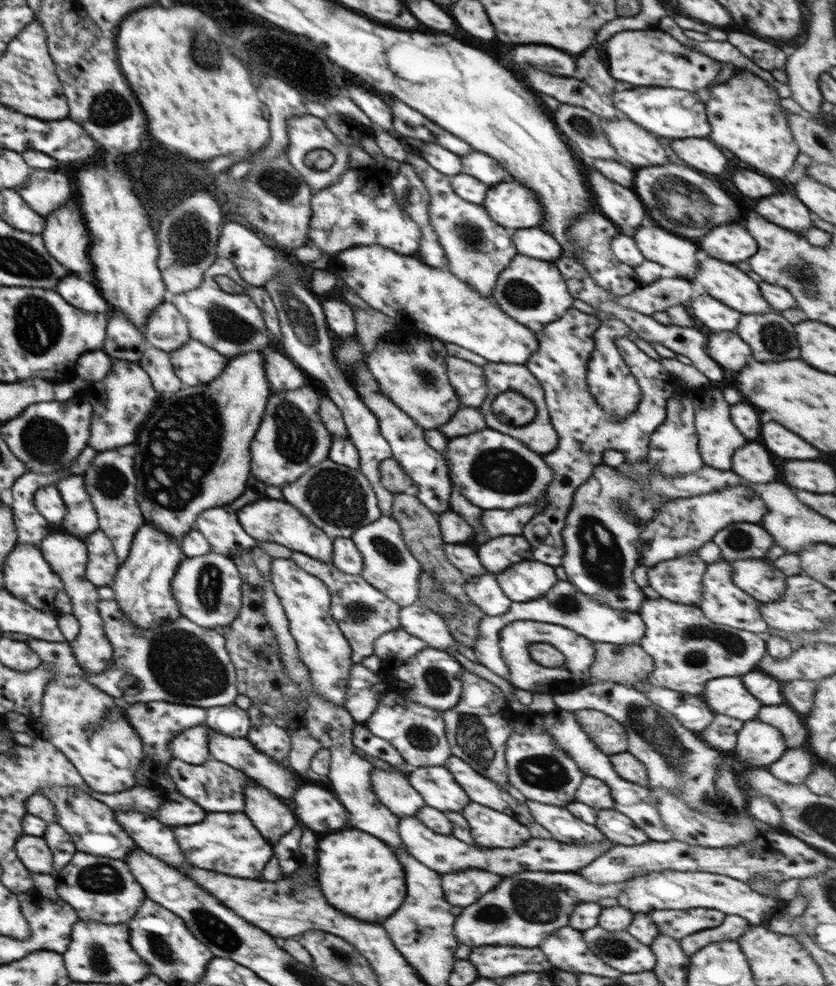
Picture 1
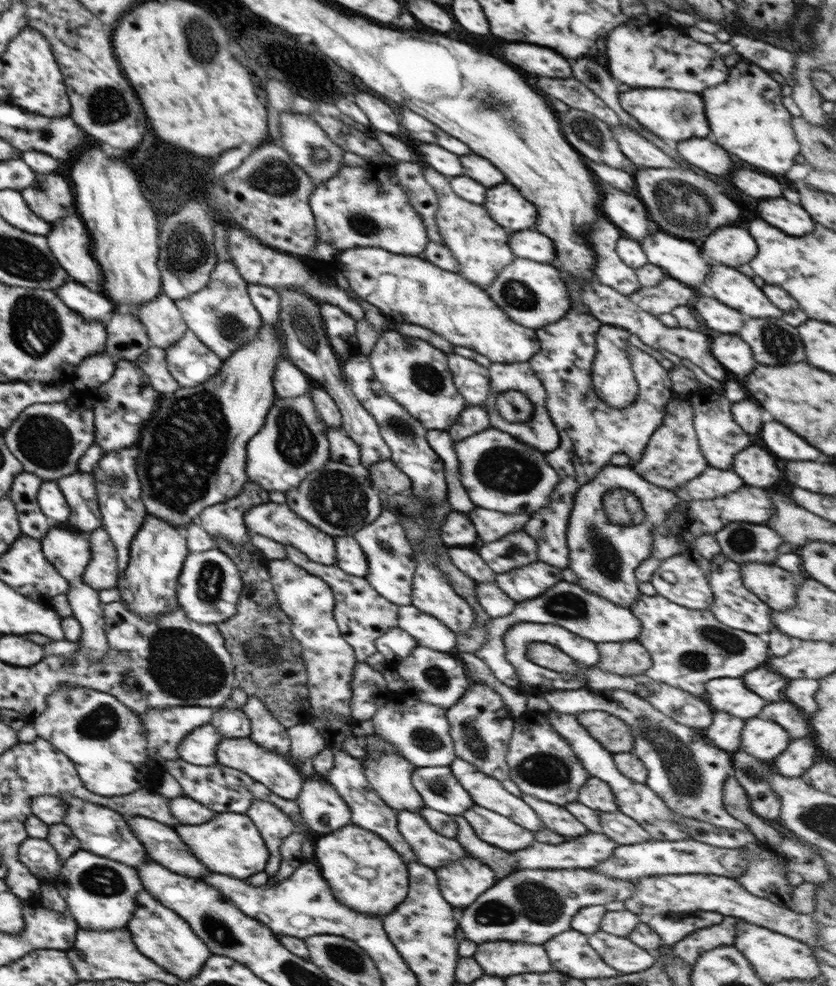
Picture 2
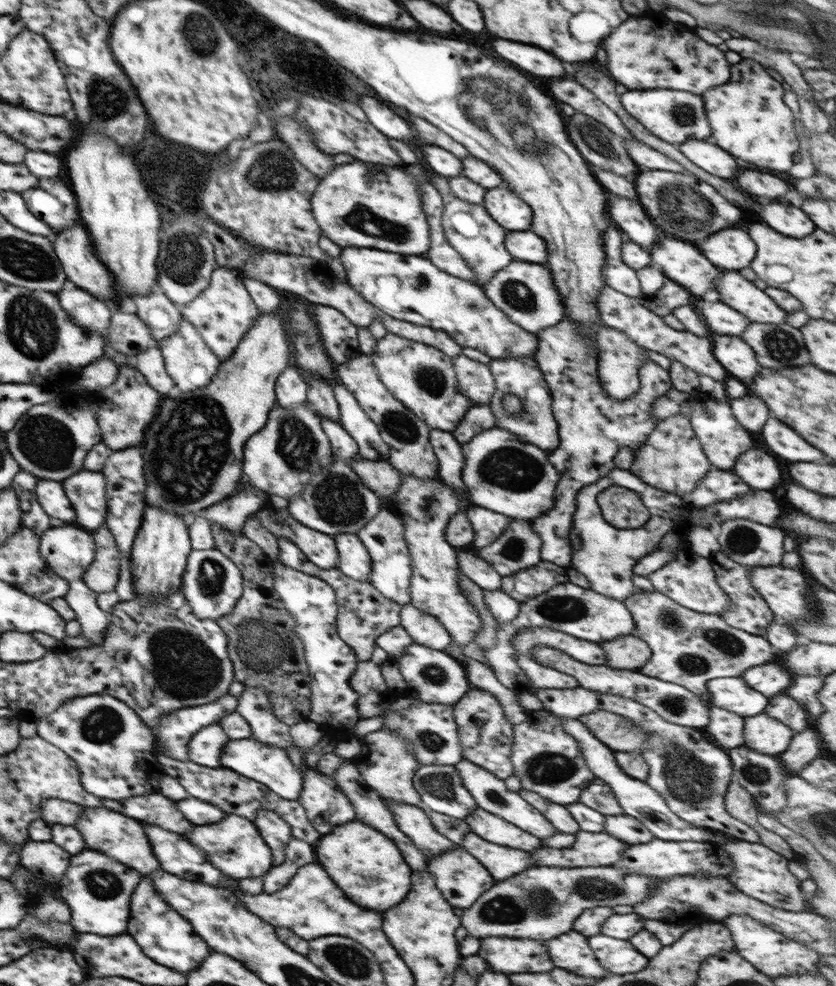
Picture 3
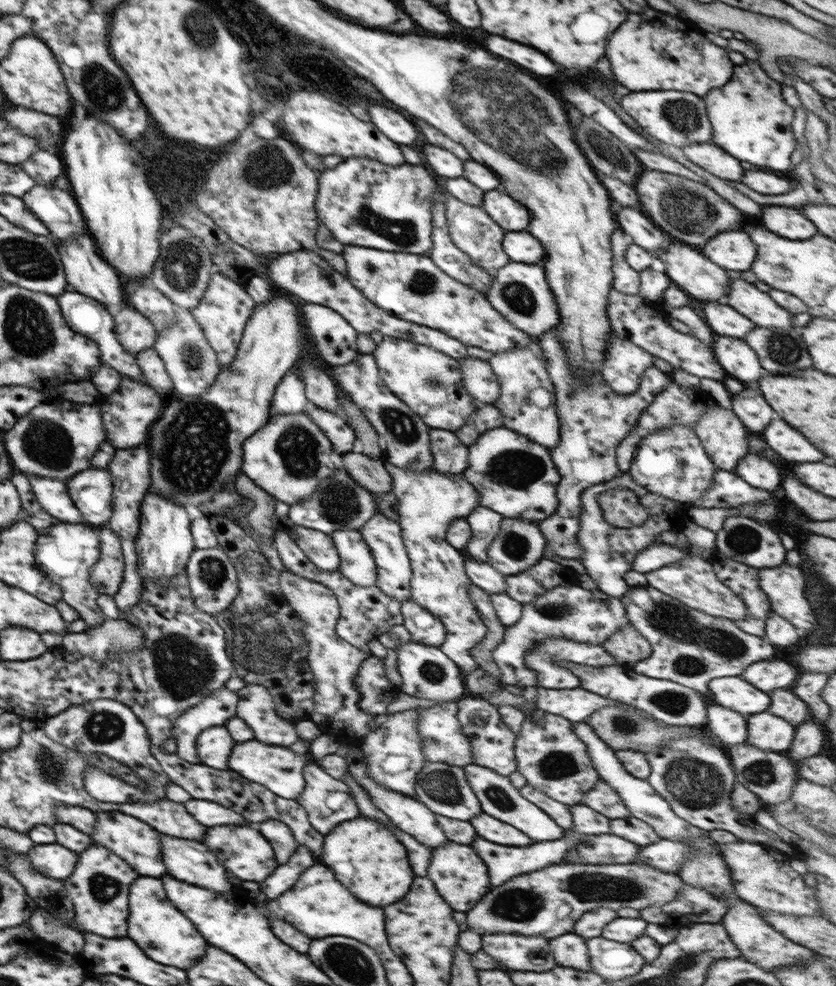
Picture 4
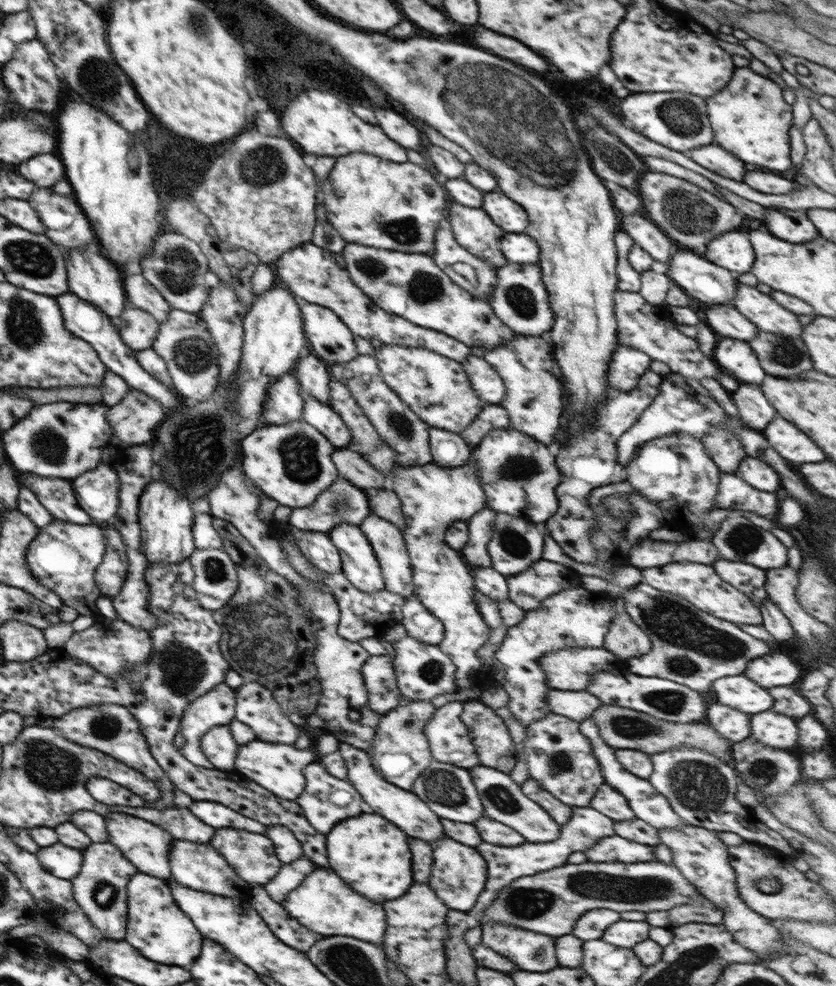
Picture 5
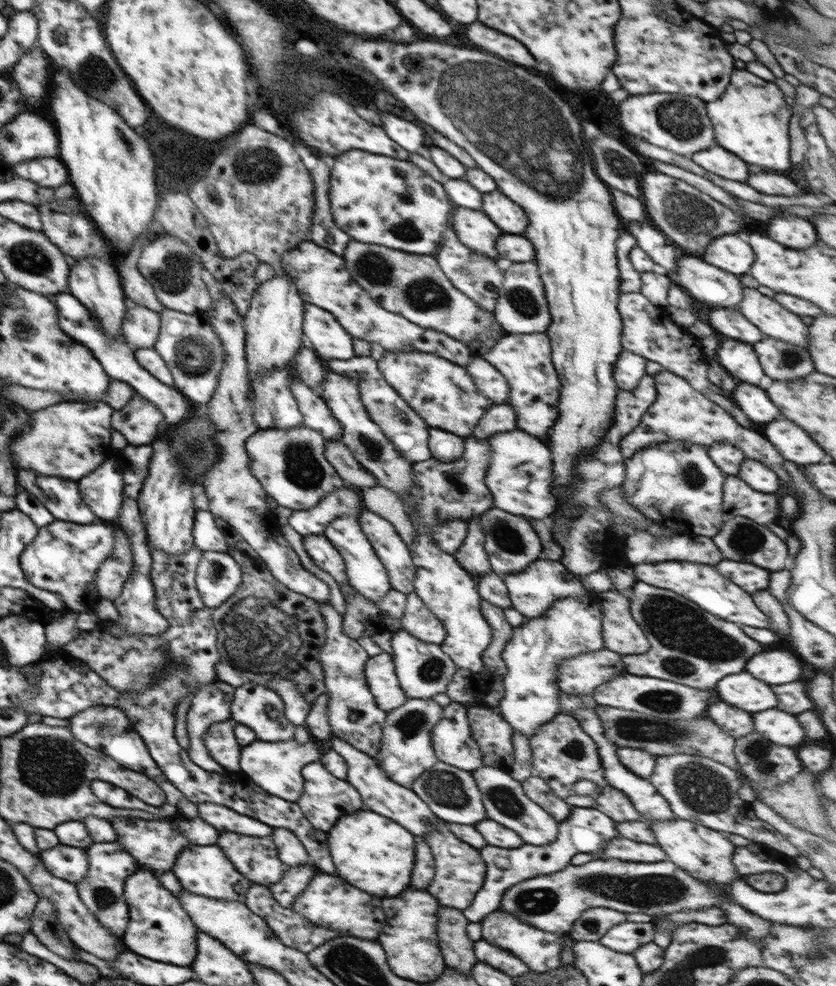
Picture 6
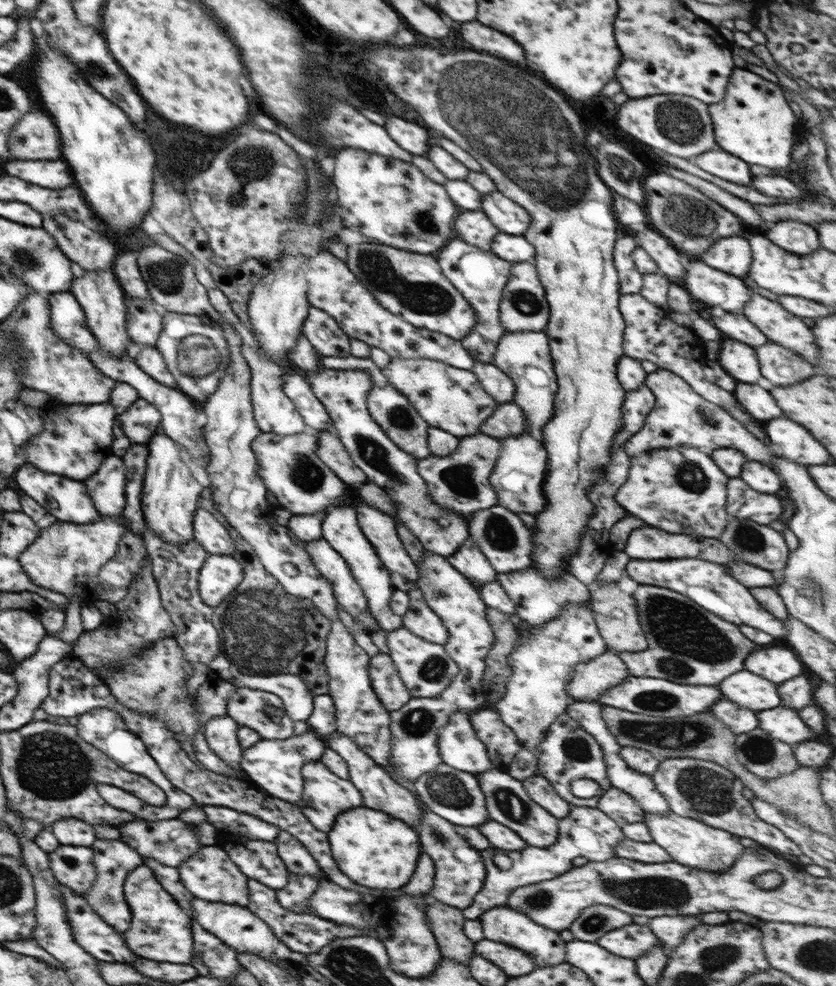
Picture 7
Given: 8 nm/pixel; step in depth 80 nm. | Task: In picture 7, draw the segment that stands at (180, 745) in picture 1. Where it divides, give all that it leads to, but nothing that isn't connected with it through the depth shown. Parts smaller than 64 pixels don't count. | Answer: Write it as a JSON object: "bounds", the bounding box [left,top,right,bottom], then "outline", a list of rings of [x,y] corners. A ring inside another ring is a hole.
{"bounds":[203,716,243,768],"outline":[[[230,716],[209,720],[203,727],[208,746],[232,768],[241,768],[243,748],[240,746],[237,730],[239,724]]]}

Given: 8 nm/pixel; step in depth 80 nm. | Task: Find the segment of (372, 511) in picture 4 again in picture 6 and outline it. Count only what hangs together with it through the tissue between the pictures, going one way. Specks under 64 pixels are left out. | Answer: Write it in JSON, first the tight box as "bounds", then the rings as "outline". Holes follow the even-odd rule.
{"bounds":[288,485,363,536],"outline":[[[345,485],[322,497],[311,509],[293,511],[288,523],[302,536],[322,535],[325,528],[341,514],[358,517],[363,508],[359,490]]]}

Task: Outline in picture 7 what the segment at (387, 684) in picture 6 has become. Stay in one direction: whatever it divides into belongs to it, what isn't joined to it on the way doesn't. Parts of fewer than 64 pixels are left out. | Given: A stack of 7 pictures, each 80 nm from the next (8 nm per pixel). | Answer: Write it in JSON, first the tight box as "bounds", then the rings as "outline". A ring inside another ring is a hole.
{"bounds":[369,653,411,710],"outline":[[[378,653],[369,660],[372,690],[386,710],[402,708],[411,698],[389,654]]]}

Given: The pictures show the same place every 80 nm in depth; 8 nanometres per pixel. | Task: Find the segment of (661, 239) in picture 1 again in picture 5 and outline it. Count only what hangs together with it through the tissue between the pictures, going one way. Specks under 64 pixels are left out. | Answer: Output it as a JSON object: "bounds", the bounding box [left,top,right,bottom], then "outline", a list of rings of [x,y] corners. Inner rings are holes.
{"bounds":[666,252,736,305],"outline":[[[674,252],[669,258],[666,274],[686,294],[702,302],[726,305],[726,302],[736,298],[736,280],[732,272],[696,256],[694,252]]]}

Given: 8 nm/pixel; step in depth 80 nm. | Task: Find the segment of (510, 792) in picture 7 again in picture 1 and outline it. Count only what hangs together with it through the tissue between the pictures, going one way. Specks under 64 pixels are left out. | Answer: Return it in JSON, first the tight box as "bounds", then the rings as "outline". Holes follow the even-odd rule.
{"bounds":[444,755,534,825],"outline":[[[452,755],[444,766],[452,773],[456,782],[465,790],[471,802],[488,806],[502,814],[510,815],[516,822],[528,825],[534,822],[532,813],[526,804],[520,804],[489,778],[478,774],[461,758]]]}

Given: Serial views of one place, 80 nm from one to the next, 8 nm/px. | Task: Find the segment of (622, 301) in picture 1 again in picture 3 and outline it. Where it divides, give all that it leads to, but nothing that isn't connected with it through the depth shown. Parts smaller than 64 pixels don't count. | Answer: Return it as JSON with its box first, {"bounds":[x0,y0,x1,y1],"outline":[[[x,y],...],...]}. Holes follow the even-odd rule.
{"bounds":[637,279,690,317],"outline":[[[666,279],[664,286],[662,286],[656,294],[650,296],[641,292],[637,298],[654,314],[663,317],[666,316],[666,314],[672,314],[672,311],[675,308],[688,304],[688,300],[690,300],[690,292],[684,290],[682,286],[678,286],[673,280]]]}

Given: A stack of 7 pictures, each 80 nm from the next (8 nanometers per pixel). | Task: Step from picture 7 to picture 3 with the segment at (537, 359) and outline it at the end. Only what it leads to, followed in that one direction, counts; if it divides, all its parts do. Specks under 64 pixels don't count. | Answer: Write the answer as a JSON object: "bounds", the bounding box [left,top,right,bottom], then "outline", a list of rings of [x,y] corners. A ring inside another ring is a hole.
{"bounds":[488,354,559,451],"outline":[[[536,354],[528,355],[528,357],[492,359],[489,369],[496,382],[496,392],[488,404],[496,417],[496,427],[517,434],[525,442],[538,446],[542,450],[553,451],[559,445],[559,426],[551,409],[551,392],[542,371],[536,365]],[[507,396],[520,398],[523,403],[523,412],[508,414],[503,407],[503,400]]]}

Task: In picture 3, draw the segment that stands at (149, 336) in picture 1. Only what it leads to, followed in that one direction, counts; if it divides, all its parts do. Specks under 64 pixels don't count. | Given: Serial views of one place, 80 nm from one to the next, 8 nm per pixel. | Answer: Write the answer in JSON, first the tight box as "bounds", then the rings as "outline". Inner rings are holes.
{"bounds":[132,289,182,341],"outline":[[[158,289],[146,296],[132,296],[136,303],[136,314],[152,331],[154,341],[162,341],[176,333],[182,314],[179,306]]]}

